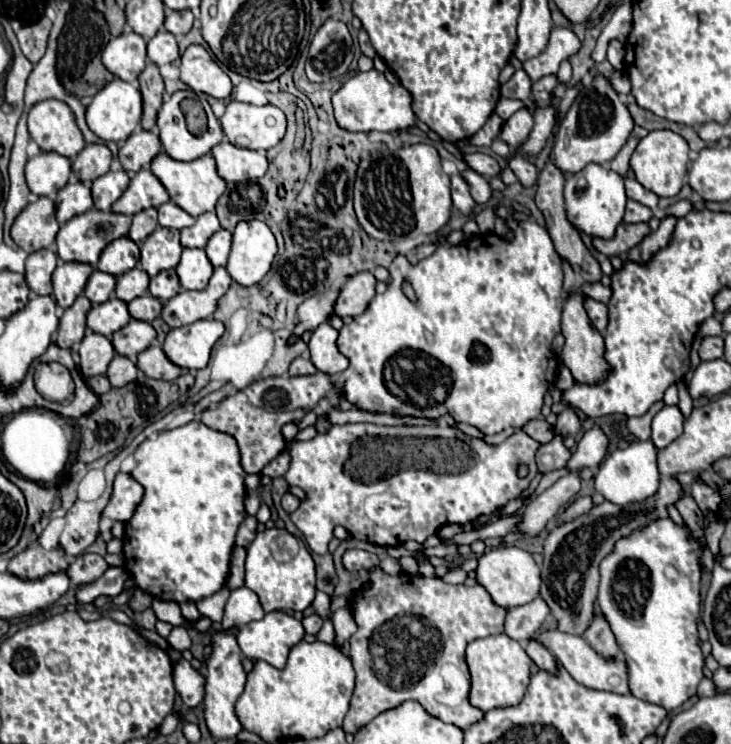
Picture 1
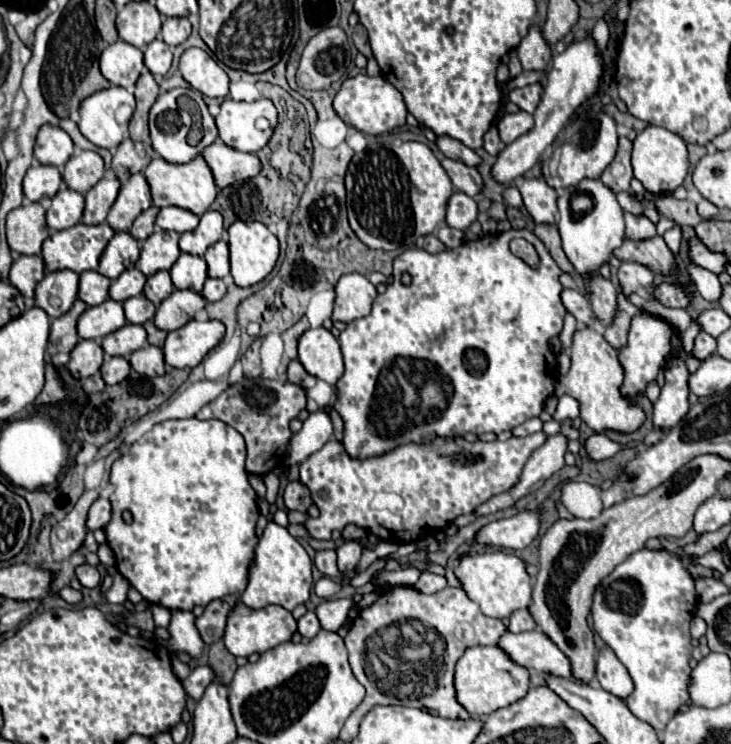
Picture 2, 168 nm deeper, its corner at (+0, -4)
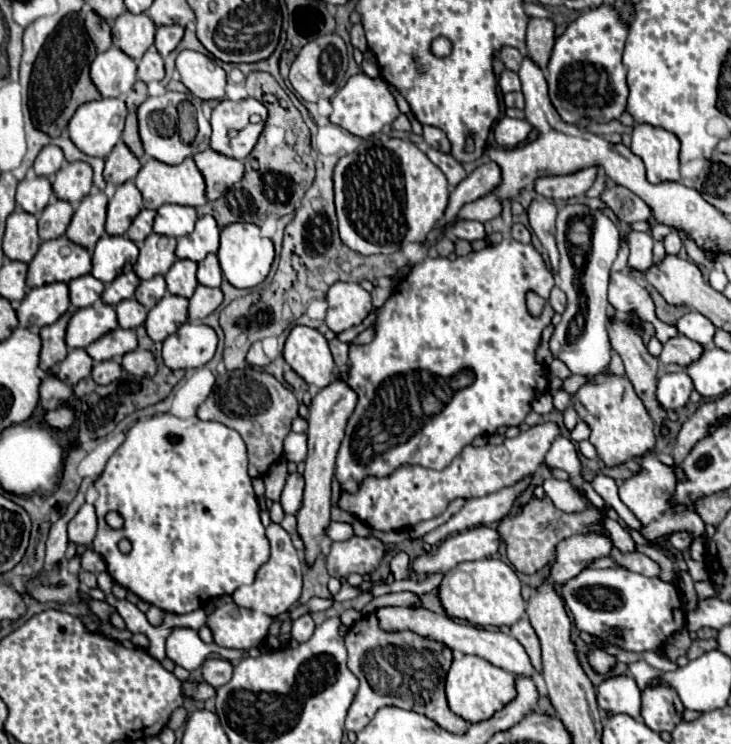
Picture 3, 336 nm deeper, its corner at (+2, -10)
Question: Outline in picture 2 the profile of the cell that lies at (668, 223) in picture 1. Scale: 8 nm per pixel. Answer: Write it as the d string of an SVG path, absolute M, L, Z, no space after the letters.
M621 262L617 280L619 280L623 296L629 298L633 292L637 292L641 288L649 288L653 284L653 272L635 262Z

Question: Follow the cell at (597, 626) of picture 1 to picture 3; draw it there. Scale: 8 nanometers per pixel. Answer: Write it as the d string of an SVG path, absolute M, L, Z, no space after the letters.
M613 674L607 676L597 686L597 704L607 714L629 714L633 718L639 718L641 712L641 692L637 688L637 682L629 674Z

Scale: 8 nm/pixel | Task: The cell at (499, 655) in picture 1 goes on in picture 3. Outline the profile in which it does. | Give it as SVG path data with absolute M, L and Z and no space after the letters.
M469 654L453 660L451 670L447 674L447 682L445 682L445 692L447 692L449 708L457 716L461 716L465 722L487 720L517 696L513 674L509 674L499 666L493 666L491 662L479 656L469 656Z

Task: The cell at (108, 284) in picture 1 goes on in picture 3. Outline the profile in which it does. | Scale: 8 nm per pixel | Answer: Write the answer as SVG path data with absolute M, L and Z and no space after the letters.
M85 274L85 276L69 282L69 296L71 296L71 304L75 308L93 306L95 302L101 300L103 290L105 290L105 286L91 274Z

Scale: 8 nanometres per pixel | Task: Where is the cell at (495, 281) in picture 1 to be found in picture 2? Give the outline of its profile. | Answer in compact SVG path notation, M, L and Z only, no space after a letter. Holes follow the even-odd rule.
M509 230L509 232L501 232L501 234L491 234L491 236L483 236L471 242L461 244L459 248L453 250L445 250L439 254L429 254L421 248L411 248L401 252L395 258L393 264L393 284L387 286L387 292L379 294L373 302L373 310L369 316L353 320L347 324L347 328L341 332L339 336L339 346L343 352L343 362L345 362L345 374L339 378L339 382L335 384L335 388L339 390L339 398L335 402L335 410L339 412L339 416L343 418L345 424L345 432L343 432L343 448L351 458L357 460L365 460L371 456L383 456L391 450L395 450L401 444L421 444L421 442L431 442L433 436L443 436L443 438L453 438L453 436L463 436L467 432L473 434L483 434L483 432L495 432L501 434L503 430L513 430L515 426L523 424L525 420L539 416L539 412L543 410L543 404L549 396L553 396L555 390L555 382L557 382L557 358L549 348L549 340L553 336L557 336L563 328L563 316L565 316L565 308L561 304L561 282L559 282L559 266L555 264L555 260L551 260L551 254L547 252L547 248L543 248L543 242L531 232L531 230ZM513 238L525 238L529 240L535 250L539 250L539 258L541 258L541 266L537 270L529 268L523 260L519 260L517 256L511 254L509 250L509 242ZM403 272L411 274L411 284L405 286L401 282ZM403 376L407 378L407 382L415 388L417 392L417 402L411 402L411 398L403 398Z

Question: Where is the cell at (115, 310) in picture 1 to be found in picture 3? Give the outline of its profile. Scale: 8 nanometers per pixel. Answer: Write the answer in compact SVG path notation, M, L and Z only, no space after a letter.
M99 300L93 306L81 308L73 314L67 326L67 348L87 348L91 342L117 328L115 308L105 306L105 302Z

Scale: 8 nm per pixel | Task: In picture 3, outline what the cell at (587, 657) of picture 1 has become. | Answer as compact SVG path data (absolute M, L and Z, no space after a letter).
M387 606L387 608L379 608L377 612L377 618L379 618L379 626L383 630L413 630L421 636L427 636L427 638L433 638L437 642L443 642L447 644L451 650L455 652L463 652L463 654L475 654L475 656L481 656L485 660L489 660L491 664L515 674L515 676L525 676L525 678L535 678L539 676L539 672L535 670L535 666L531 664L531 658L529 654L525 652L525 648L509 634L503 634L503 632L491 632L491 630L477 630L473 626L463 626L463 624L455 624L439 614L433 614L425 608L393 608L393 606Z

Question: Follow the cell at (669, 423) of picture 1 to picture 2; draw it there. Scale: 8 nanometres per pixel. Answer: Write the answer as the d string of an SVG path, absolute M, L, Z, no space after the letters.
M673 358L665 366L665 384L655 402L653 424L669 430L673 428L689 410L689 370L683 358Z

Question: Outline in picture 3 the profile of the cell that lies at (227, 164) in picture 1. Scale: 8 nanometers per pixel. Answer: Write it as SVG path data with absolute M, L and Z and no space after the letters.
M211 148L197 152L193 160L205 178L207 200L217 200L229 186L245 176L245 166L241 160L217 154Z

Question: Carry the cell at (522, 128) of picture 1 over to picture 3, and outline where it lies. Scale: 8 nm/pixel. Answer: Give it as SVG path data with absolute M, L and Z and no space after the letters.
M503 116L493 134L495 134L495 142L503 148L515 148L519 144L523 144L529 136L529 132L533 130L533 126L529 126L527 120L517 120L517 118L509 118L509 116Z

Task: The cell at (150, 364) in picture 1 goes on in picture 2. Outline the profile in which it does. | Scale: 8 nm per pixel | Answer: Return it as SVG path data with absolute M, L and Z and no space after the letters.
M149 344L135 350L129 358L129 364L143 376L161 376L165 372L165 360L161 348Z

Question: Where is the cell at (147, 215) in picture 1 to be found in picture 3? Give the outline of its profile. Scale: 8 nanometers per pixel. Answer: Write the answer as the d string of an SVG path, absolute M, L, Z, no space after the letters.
M141 210L139 216L133 220L131 228L127 230L127 236L133 242L143 242L151 232L153 232L153 220L155 220L155 210Z

